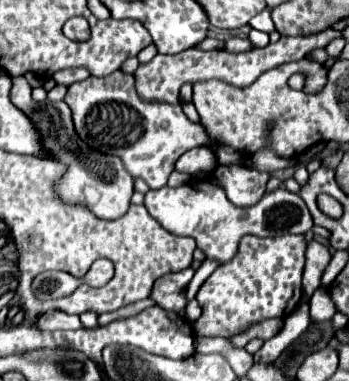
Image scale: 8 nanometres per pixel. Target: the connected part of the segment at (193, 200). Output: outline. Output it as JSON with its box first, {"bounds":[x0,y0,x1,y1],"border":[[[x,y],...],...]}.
{"bounds":[144,178,312,262],"border":[[[194,178],[184,186],[171,188],[168,185],[158,190],[149,190],[144,198],[150,215],[164,229],[176,236],[192,236],[206,258],[228,262],[242,240],[242,236],[280,236],[280,234],[306,234],[312,228],[312,216],[298,194],[278,188],[266,192],[254,206],[240,208],[228,202],[224,190],[206,178]]]}

